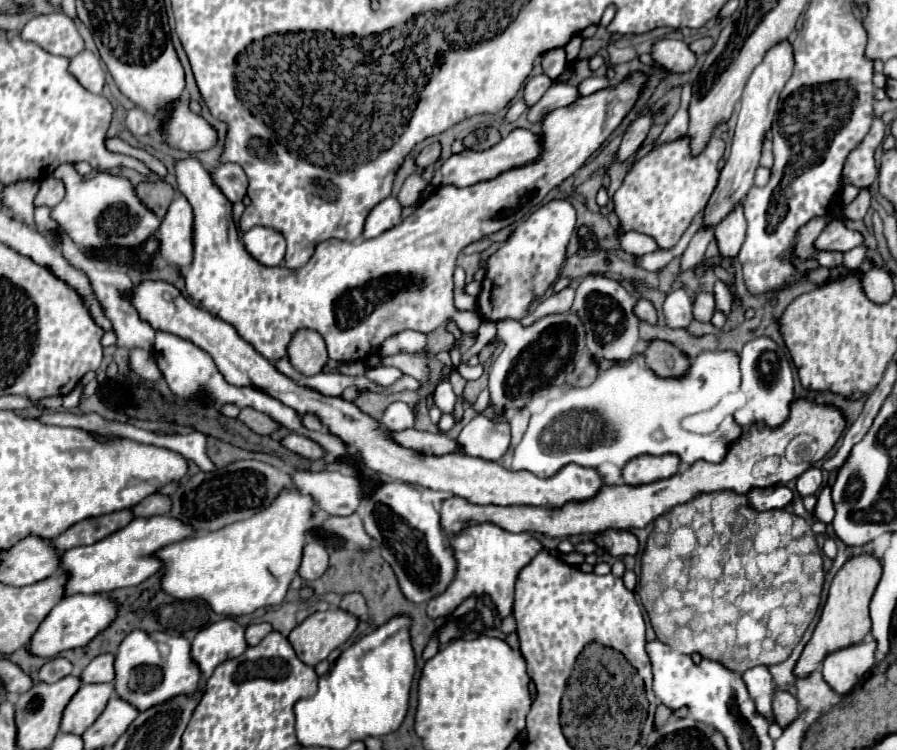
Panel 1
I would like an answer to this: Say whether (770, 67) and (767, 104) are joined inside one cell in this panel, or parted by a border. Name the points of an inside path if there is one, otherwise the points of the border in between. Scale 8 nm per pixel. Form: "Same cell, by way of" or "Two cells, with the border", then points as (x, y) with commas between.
Same cell, by way of (766, 86)

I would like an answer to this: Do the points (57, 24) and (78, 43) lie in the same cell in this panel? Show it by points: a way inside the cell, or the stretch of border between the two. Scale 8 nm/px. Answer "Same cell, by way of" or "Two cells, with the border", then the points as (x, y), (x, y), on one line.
Same cell, by way of (71, 28)

